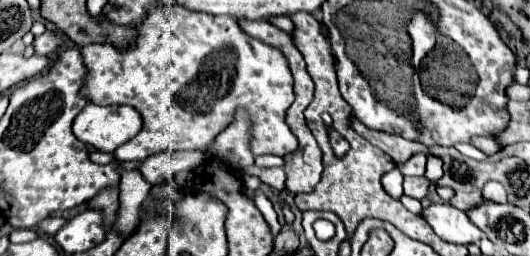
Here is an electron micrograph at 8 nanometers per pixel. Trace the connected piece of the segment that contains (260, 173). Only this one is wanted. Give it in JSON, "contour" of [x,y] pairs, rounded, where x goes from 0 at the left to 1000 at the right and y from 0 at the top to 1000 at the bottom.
{"contour":[[[474,641],[458,672],[462,680],[474,680],[474,688],[485,688],[492,711],[508,719],[511,734],[523,734],[526,750],[538,727],[538,672],[534,672],[534,656],[489,656],[489,648]]]}

